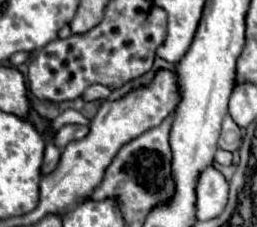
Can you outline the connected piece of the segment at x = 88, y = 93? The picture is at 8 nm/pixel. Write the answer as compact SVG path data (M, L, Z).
M100 83L96 85L90 85L86 91L84 91L84 99L86 101L94 101L94 99L110 99L112 97L112 89L110 87L102 87Z

